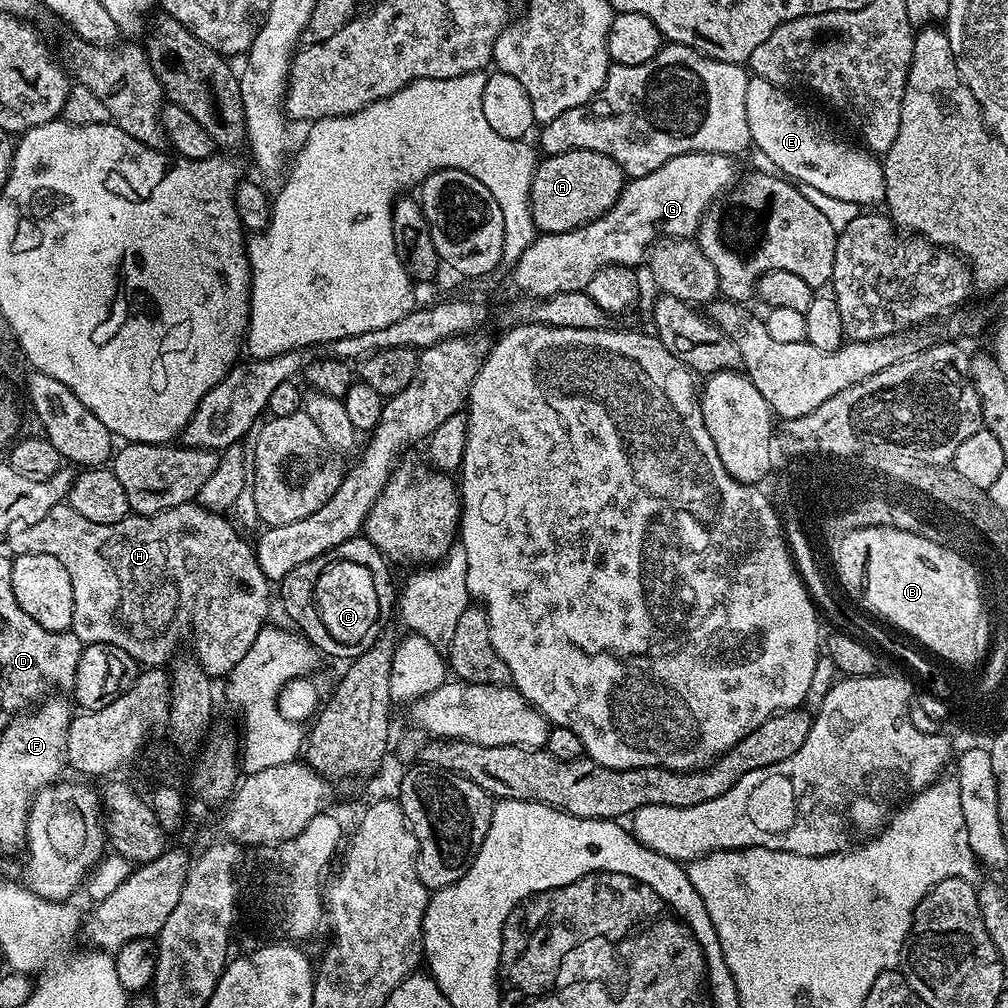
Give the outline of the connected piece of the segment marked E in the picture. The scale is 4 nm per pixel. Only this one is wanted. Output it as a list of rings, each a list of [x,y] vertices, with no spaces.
[[[752,76],[746,86],[746,118],[750,122],[752,144],[760,147],[760,152],[773,164],[773,169],[779,170],[785,177],[802,182],[822,190],[833,198],[854,202],[861,206],[876,206],[884,198],[884,165],[873,153],[863,147],[855,148],[844,140],[832,140],[828,132],[823,132],[802,109],[796,105],[795,95],[789,94],[783,88],[775,88],[766,78]]]

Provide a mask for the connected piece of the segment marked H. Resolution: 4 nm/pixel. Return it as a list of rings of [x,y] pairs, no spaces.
[[[67,502],[54,506],[42,522],[21,527],[13,531],[7,537],[7,551],[21,556],[22,554],[51,554],[53,558],[58,558],[62,566],[66,566],[66,574],[70,574],[70,586],[74,586],[74,618],[70,631],[82,641],[83,644],[109,644],[118,646],[126,650],[126,654],[134,657],[137,665],[140,666],[164,666],[177,655],[176,647],[180,644],[180,636],[184,636],[188,631],[192,631],[192,648],[197,662],[204,667],[207,676],[213,678],[227,677],[229,672],[238,666],[238,662],[248,660],[250,654],[248,651],[252,647],[257,647],[258,641],[262,636],[262,629],[265,627],[264,619],[268,616],[268,599],[273,599],[274,592],[270,589],[270,581],[266,574],[262,574],[260,563],[256,560],[256,553],[251,543],[247,544],[238,533],[232,529],[232,524],[228,521],[227,515],[219,512],[209,512],[207,508],[200,507],[199,503],[193,502],[183,504],[177,508],[168,508],[165,512],[156,512],[153,516],[138,516],[130,514],[122,522],[113,524],[99,524],[98,522],[89,522],[87,518],[82,518],[78,510],[74,510]]]

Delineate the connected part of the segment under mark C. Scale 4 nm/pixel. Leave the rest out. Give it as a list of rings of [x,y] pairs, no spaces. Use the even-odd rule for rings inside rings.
[[[344,556],[344,564],[340,566],[336,558],[336,568],[324,574],[324,578],[318,576],[316,584],[312,584],[310,592],[314,620],[310,624],[320,624],[324,630],[330,630],[334,634],[334,642],[348,646],[348,648],[361,648],[363,652],[370,650],[374,642],[382,635],[382,600],[380,590],[376,588],[376,576],[370,570],[370,564],[362,562],[348,562]]]

